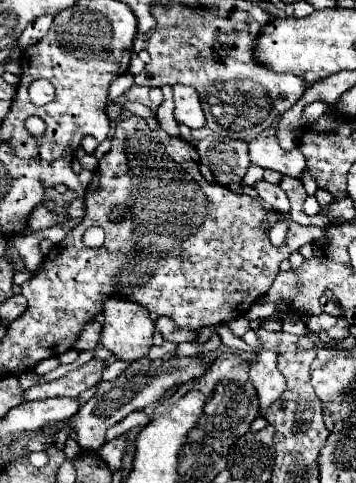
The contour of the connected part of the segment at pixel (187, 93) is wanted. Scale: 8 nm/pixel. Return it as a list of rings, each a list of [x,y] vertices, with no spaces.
[[[175,85],[173,99],[175,99],[175,121],[177,123],[187,125],[191,129],[205,127],[205,115],[201,111],[201,101],[193,87]]]

